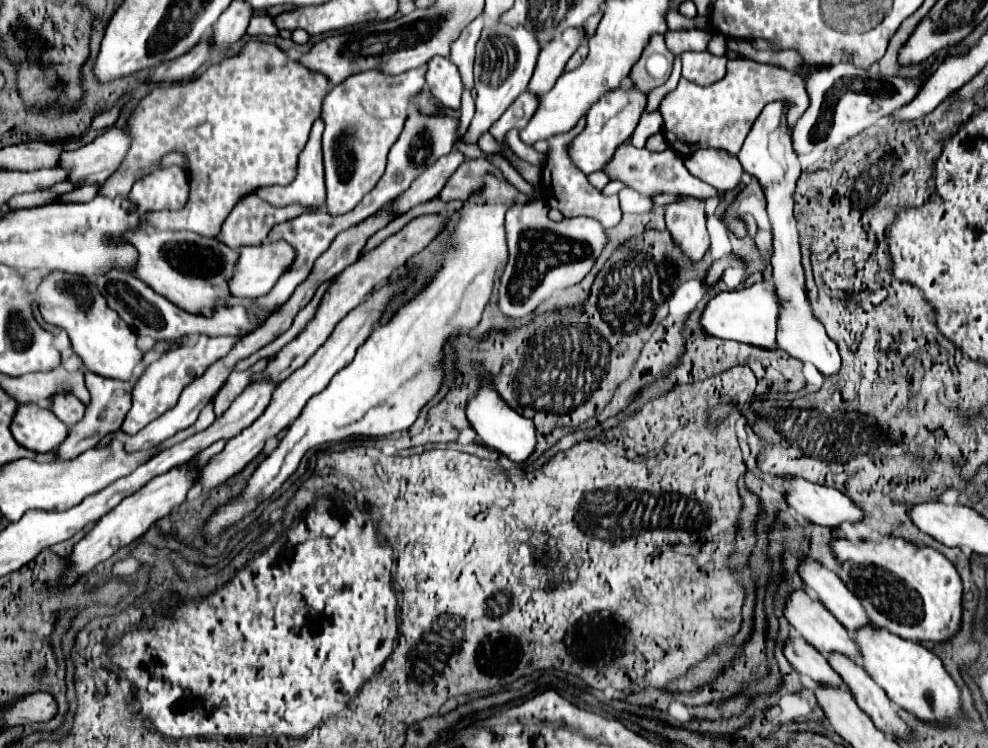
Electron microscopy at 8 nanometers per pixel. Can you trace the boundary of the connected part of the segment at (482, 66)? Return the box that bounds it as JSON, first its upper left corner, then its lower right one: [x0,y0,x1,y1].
[462,23,540,143]

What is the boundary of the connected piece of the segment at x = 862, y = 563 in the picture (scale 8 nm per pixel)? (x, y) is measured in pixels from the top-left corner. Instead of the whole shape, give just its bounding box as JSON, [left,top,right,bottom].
[830,537,962,641]

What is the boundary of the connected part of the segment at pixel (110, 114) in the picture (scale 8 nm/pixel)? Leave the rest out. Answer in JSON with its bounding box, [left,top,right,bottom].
[92,109,118,131]

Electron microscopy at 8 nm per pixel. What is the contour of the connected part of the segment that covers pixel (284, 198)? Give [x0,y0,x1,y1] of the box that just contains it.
[257,117,324,207]

